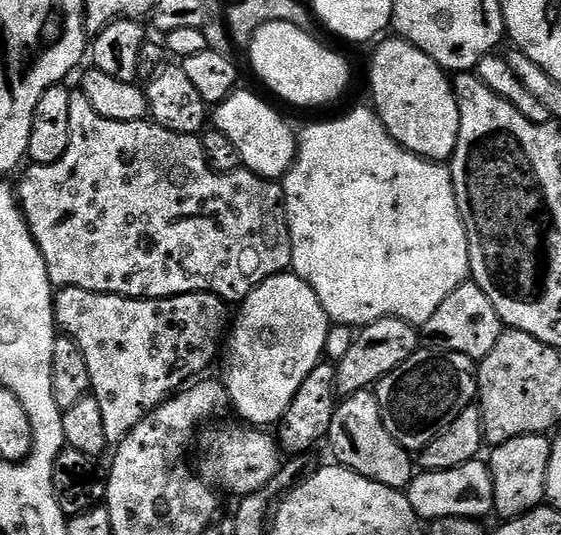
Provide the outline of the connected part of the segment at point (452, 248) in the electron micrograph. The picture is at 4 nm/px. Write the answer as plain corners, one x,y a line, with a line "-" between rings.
370,108
355,109
336,121
319,121
316,125
309,126
304,133
300,132
297,137
295,162
291,165
291,170
281,178
281,184
283,206
287,212
291,236
291,269
302,281
307,281
309,287
313,287
317,299
321,299
321,307
325,307
334,324
362,327
382,317
400,317
410,325
421,327
432,317
433,311
437,311
437,307
441,307
441,303
445,303
445,299
449,299
449,295
453,295
453,291
457,291
457,287
468,280
471,271
469,243
465,223
457,207
457,195
450,168
437,161
427,161
398,145
379,122
379,116

